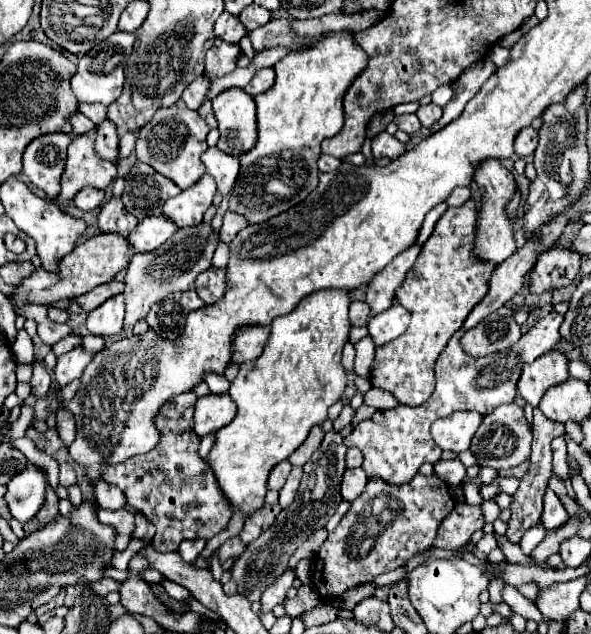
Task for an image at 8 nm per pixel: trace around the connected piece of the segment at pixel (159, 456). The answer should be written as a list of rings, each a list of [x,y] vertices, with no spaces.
[[[186,391],[160,409],[156,415],[160,445],[156,445],[156,449],[130,457],[120,465],[102,465],[102,479],[122,489],[128,505],[140,511],[156,527],[152,547],[162,553],[178,551],[178,545],[184,539],[212,539],[232,517],[232,509],[228,509],[226,497],[220,495],[212,469],[208,469],[208,463],[198,455],[200,437],[192,429],[196,399],[198,397],[192,391]]]

